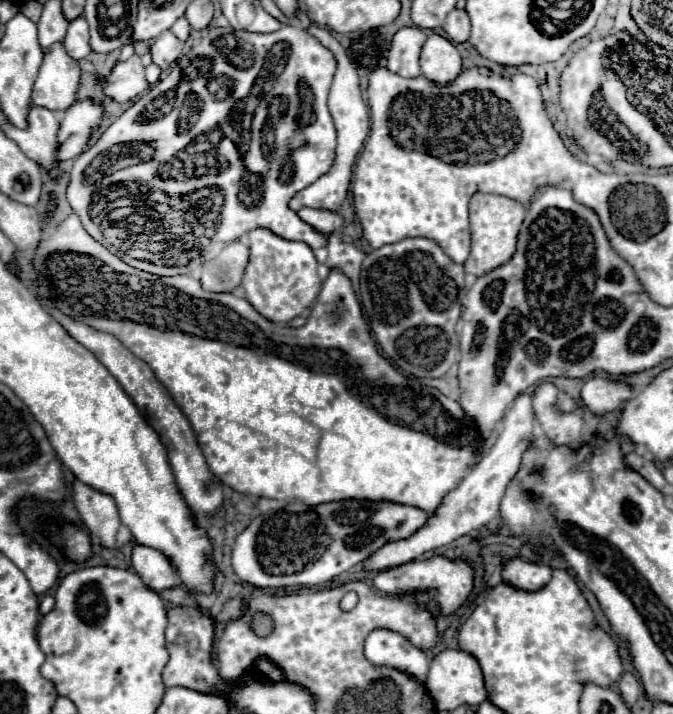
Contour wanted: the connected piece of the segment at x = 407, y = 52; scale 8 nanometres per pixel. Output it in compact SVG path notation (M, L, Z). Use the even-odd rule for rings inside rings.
M406 26L400 28L390 44L388 52L388 70L404 76L404 78L414 78L420 74L418 58L422 44L426 42L426 34L418 26Z

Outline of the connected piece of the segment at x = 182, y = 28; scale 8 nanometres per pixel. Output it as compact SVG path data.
M178 18L170 30L174 32L174 36L176 36L176 38L186 40L186 38L188 38L188 34L190 34L190 24L188 24L188 20L186 20L186 18Z

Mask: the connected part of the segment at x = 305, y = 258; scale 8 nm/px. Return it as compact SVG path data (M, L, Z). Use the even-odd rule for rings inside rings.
M264 228L252 230L248 234L248 238L250 238L250 264L248 264L244 280L242 280L242 288L246 290L246 300L270 322L294 320L296 316L300 316L302 312L306 312L312 306L312 302L316 300L316 296L320 292L322 280L320 280L320 272L318 272L318 268L320 268L318 258L314 258L314 252L308 244L284 240L284 238L272 234L270 230L264 230Z

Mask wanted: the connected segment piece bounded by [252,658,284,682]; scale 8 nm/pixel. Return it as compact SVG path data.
M258 658L252 666L254 666L254 670L258 670L260 674L264 674L270 682L278 682L278 680L284 678L284 672L282 672L272 660L268 660L268 658Z

